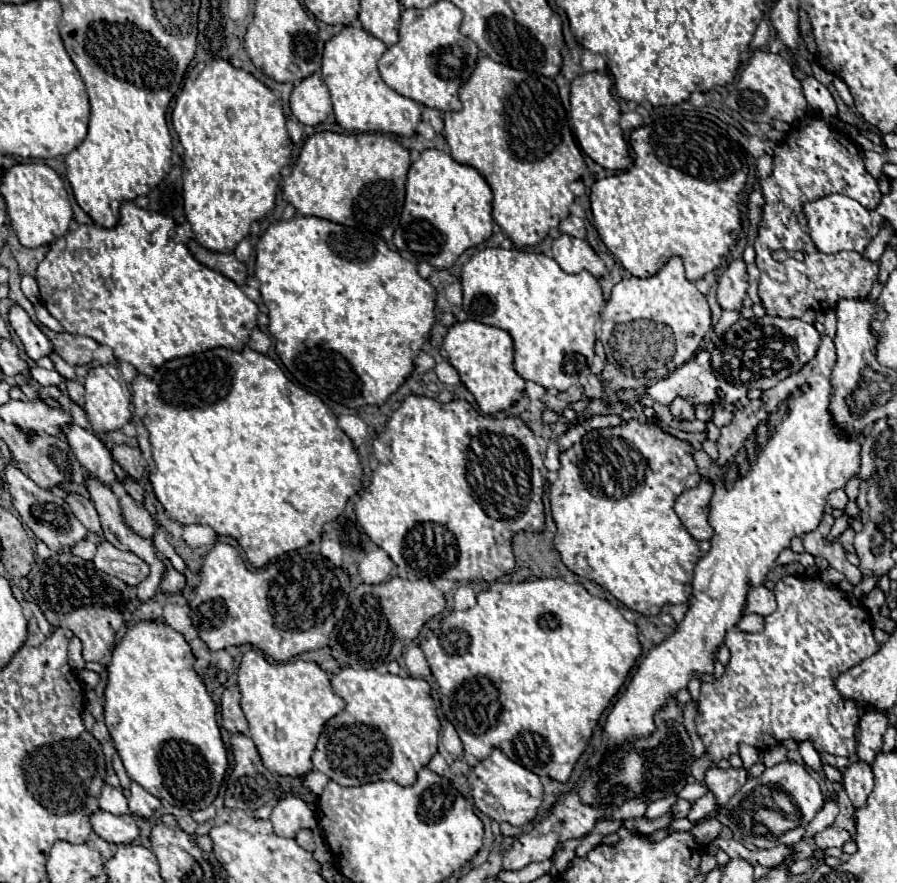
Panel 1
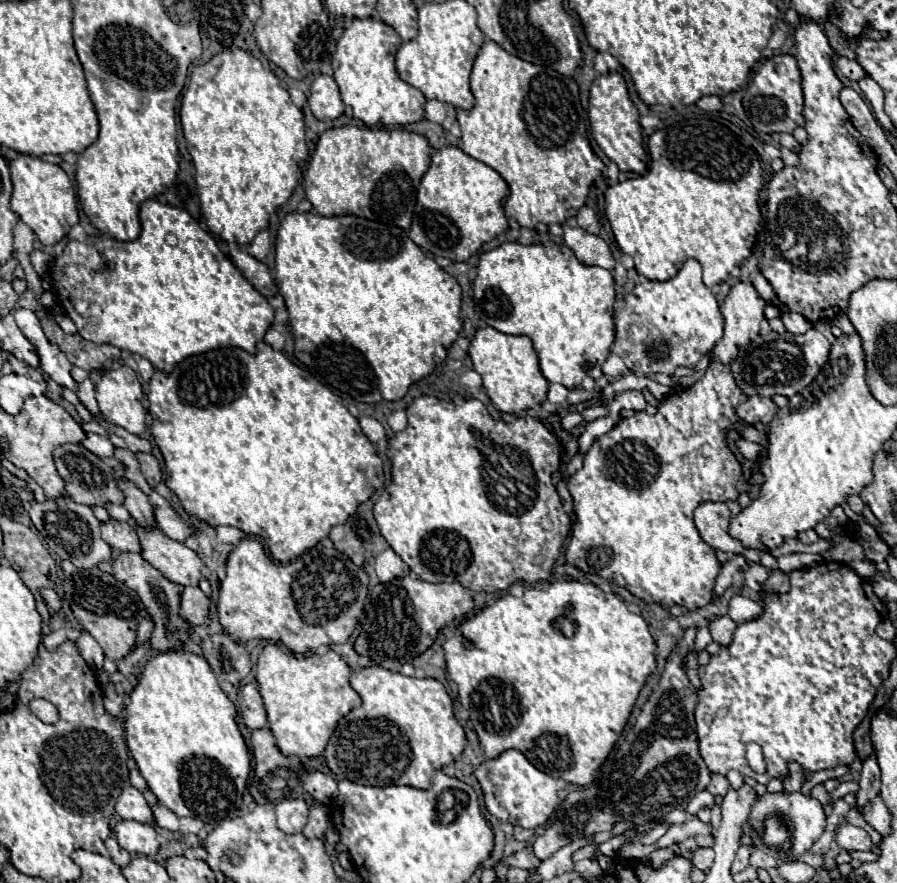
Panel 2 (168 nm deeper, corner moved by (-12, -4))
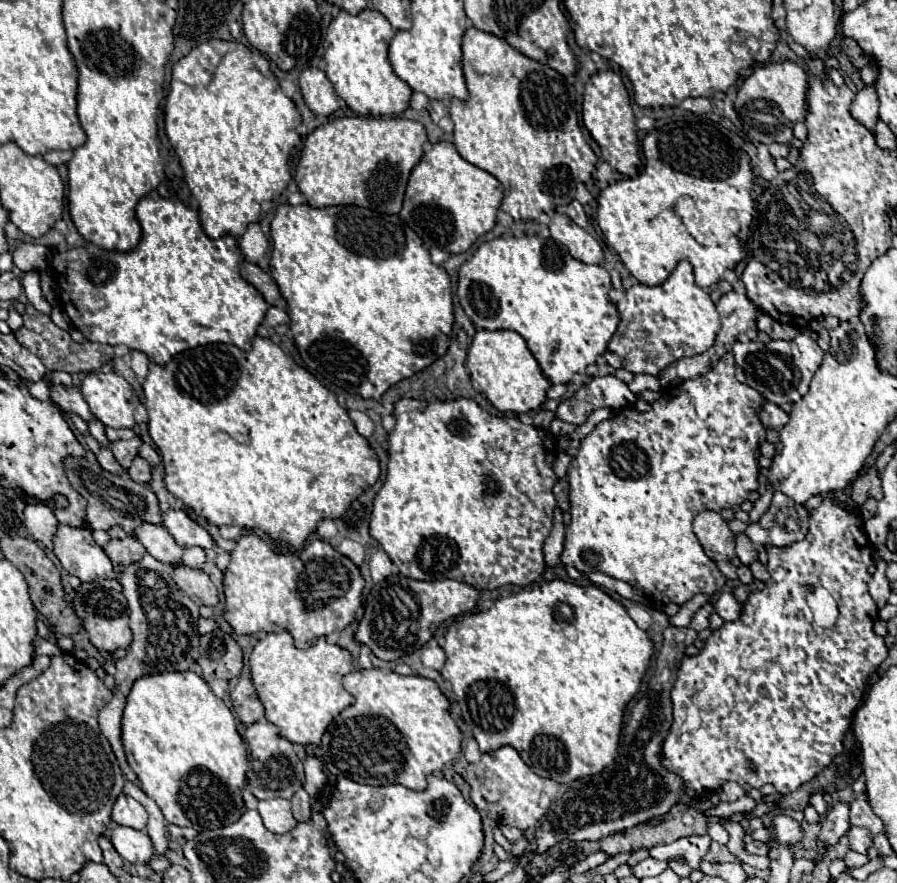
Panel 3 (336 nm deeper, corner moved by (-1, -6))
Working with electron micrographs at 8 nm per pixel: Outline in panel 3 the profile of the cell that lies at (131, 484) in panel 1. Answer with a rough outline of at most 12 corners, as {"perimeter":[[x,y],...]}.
{"perimeter":[[118,440],[110,444],[114,458],[126,472],[138,454],[142,440]]}

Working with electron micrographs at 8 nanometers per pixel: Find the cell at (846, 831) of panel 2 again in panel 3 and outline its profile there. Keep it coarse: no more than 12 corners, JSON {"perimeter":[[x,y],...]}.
{"perimeter":[[858,826],[846,832],[850,850],[866,854],[870,832]]}

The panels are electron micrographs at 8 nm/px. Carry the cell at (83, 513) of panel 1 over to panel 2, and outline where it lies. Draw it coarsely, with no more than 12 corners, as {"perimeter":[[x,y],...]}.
{"perimeter":[[109,520],[103,540],[115,552],[141,552],[133,524]]}

